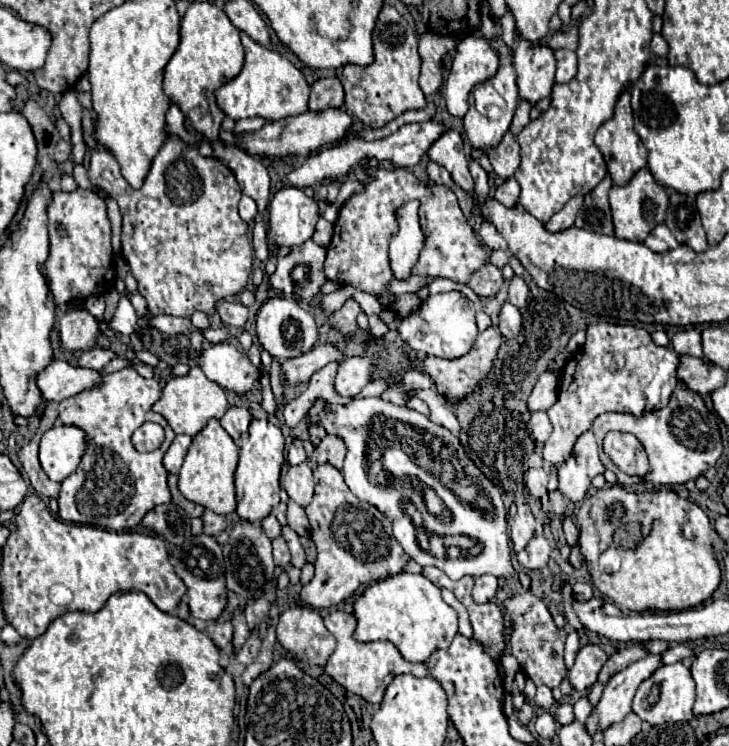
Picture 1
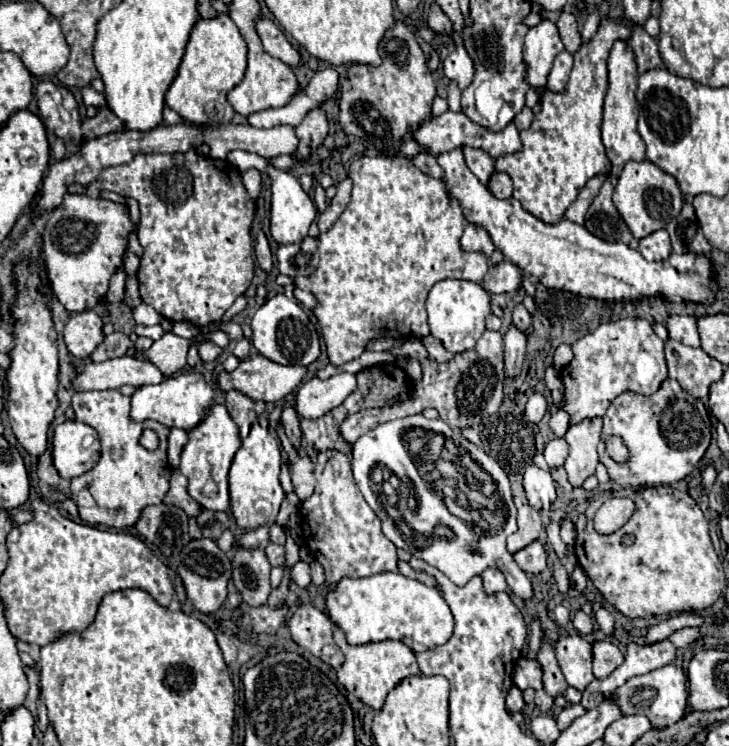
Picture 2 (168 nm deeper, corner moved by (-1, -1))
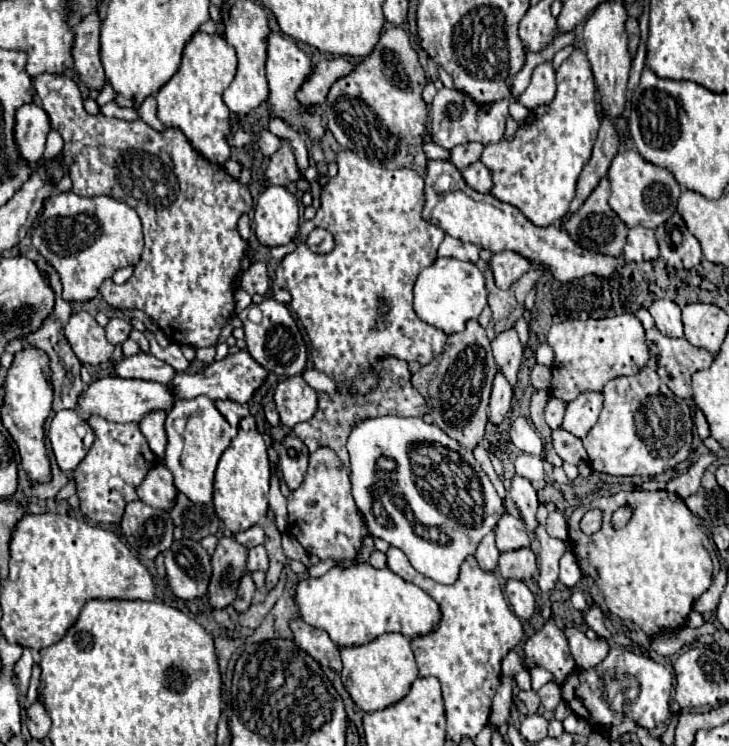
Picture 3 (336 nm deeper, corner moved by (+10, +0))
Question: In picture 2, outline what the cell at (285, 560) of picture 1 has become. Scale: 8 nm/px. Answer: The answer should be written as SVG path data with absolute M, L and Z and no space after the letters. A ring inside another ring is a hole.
M268 544L264 552L266 552L268 562L270 562L272 566L284 566L284 546L278 546L278 544Z

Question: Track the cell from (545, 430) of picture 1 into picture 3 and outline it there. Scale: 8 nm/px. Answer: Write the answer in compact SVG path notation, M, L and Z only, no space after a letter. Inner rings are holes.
M549 397L549 403L545 407L545 421L551 429L559 429L563 423L563 413L565 413L565 403L561 403L559 399Z

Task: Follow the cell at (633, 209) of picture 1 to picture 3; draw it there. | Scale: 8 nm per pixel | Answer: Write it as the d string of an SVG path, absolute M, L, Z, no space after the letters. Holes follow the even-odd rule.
M633 149L619 151L609 167L607 173L611 181L611 195L609 195L609 207L619 215L619 219L627 227L647 227L655 229L661 223L665 223L677 207L677 199L681 195L679 183L673 179L673 175L657 165L651 165L649 161L641 159L641 155Z

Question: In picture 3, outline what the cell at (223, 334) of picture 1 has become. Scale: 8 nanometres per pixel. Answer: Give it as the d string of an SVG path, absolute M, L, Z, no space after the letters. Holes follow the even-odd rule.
M111 319L109 323L107 323L107 327L105 327L105 333L107 333L107 341L111 343L111 345L119 345L119 343L123 343L127 337L129 337L129 331L131 331L133 327L131 327L131 323L127 323L125 319Z

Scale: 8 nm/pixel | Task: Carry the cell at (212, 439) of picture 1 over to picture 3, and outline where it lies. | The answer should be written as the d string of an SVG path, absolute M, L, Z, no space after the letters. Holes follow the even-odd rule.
M201 395L195 399L177 399L173 409L167 413L165 431L167 431L165 465L175 477L177 491L187 495L193 503L211 503L217 461L221 453L229 447L231 439L237 435L237 429L229 427L229 423L225 423L225 417L217 411L213 401ZM177 423L181 423L179 429Z

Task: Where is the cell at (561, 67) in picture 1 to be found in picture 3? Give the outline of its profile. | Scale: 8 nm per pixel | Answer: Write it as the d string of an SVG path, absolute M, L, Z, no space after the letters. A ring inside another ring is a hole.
M545 61L535 67L531 83L519 97L519 101L527 109L533 109L537 105L547 105L553 99L553 95L555 95L555 69L551 61Z

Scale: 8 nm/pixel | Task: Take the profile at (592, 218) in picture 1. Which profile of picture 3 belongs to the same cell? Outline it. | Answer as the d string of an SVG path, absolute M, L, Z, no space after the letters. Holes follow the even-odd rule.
M603 177L601 183L595 187L595 191L579 207L579 211L563 225L563 229L569 231L569 235L575 239L575 243L579 243L581 247L585 247L589 251L597 251L603 255L621 255L623 245L627 243L627 239L625 239L627 227L617 217L617 213L607 205L607 197L609 197L609 181L607 181L607 177Z

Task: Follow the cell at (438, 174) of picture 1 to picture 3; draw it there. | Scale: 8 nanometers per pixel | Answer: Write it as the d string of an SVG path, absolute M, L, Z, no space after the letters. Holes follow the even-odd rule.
M389 27L383 29L373 53L355 65L355 69L337 79L321 105L321 115L327 121L327 129L333 133L333 137L339 141L341 147L355 151L369 163L379 163L387 169L401 169L409 167L417 171L421 177L425 177L427 171L427 157L421 149L423 145L423 133L427 123L427 105L421 99L421 91L425 87L427 79L425 73L417 61L417 53L413 51L407 33L401 27Z

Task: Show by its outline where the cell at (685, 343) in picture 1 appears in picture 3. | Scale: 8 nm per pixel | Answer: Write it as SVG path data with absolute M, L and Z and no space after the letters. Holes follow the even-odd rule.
M659 299L653 301L649 307L649 313L655 319L657 329L667 337L683 337L683 323L681 323L681 309L677 303Z

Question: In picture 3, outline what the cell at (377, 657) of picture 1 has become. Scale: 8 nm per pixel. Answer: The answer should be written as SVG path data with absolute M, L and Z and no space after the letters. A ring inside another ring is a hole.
M385 633L365 645L341 647L341 661L343 687L351 695L353 703L359 705L363 711L379 711L399 701L407 695L411 683L419 677L409 639L399 633Z

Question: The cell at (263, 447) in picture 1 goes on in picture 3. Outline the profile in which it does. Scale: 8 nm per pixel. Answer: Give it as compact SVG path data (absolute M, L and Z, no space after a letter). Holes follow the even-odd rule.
M239 429L237 437L225 449L215 473L215 511L231 533L247 531L263 521L268 511L269 457L263 435L257 429Z

